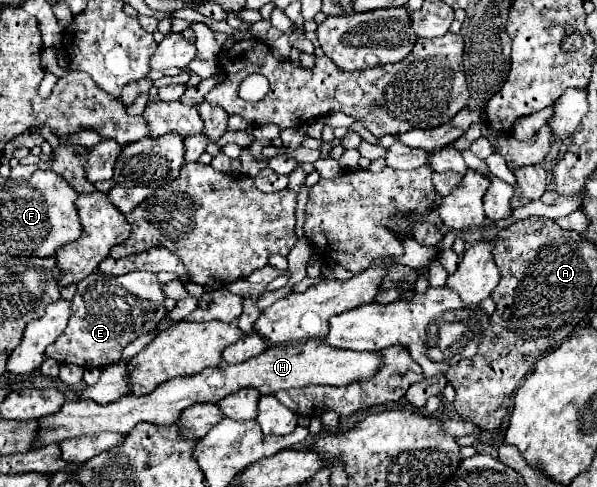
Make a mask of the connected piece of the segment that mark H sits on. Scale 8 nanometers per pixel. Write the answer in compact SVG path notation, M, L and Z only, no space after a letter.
M309 340L309 342L289 342L289 344L281 344L281 346L271 346L265 352L261 352L259 356L235 364L235 366L227 366L223 370L219 368L205 368L201 374L195 376L187 376L187 378L173 378L161 386L157 386L151 394L147 396L121 396L117 402L111 402L107 406L101 406L97 402L91 400L71 400L65 402L61 406L61 410L57 414L45 416L41 420L37 420L39 428L37 428L37 438L33 442L31 448L41 448L47 444L59 444L67 438L77 438L83 434L99 434L99 432L115 432L115 434L127 434L129 430L133 430L139 422L149 422L149 424L175 424L181 416L181 412L185 408L189 408L191 404L201 404L201 402L209 402L209 404L217 404L221 398L233 394L235 390L241 388L255 388L259 390L259 394L275 394L277 390L291 390L291 388L305 388L311 384L329 384L329 386L345 386L349 382L355 380L363 380L369 378L377 372L379 364L381 364L381 354L377 352L353 352L353 350L337 350L333 346L327 346L323 340Z

